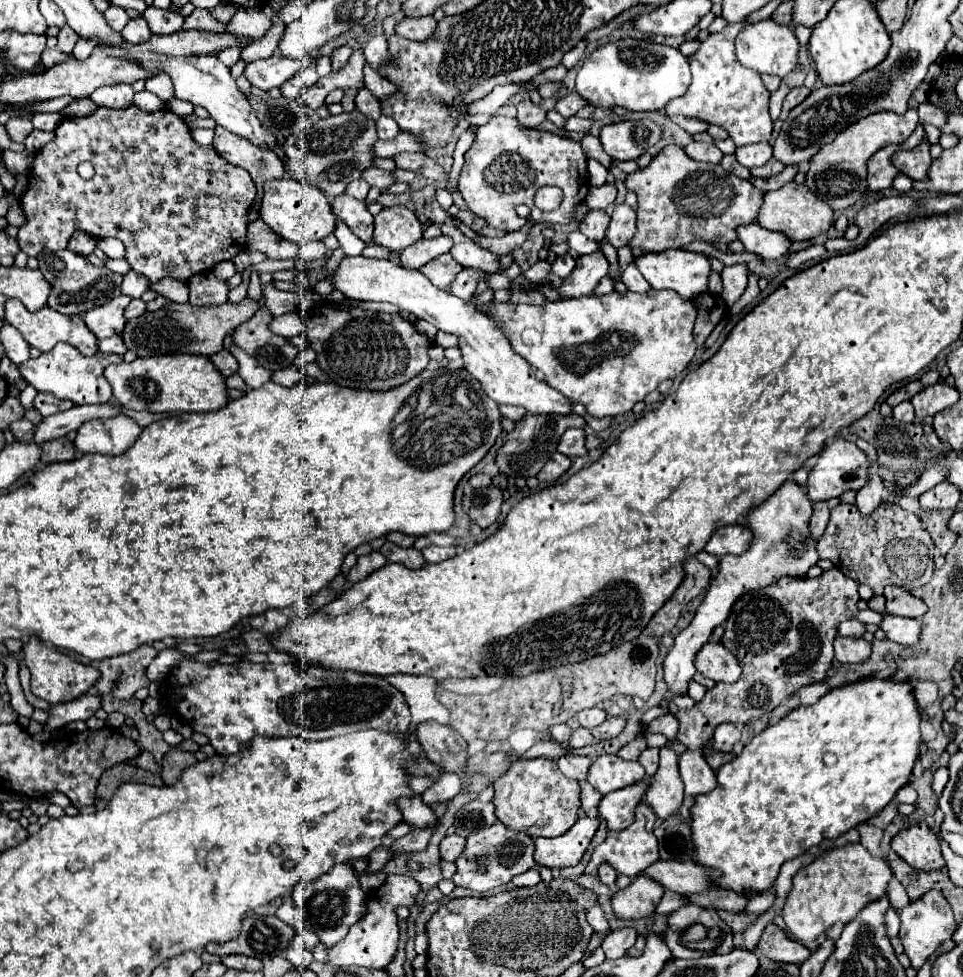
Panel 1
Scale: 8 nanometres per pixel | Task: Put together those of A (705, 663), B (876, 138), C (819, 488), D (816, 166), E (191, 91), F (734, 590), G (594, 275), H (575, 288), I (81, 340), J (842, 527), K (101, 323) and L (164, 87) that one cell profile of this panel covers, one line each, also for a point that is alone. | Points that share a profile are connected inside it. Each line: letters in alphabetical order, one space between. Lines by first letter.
A
B D
C
E
F
G H
I
J
K
L

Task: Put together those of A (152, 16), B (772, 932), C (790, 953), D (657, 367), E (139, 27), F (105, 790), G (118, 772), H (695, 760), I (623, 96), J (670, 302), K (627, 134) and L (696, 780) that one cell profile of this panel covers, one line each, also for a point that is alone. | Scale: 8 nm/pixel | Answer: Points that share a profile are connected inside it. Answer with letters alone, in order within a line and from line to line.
A
B C
D J
E
F G
H L
I
K

